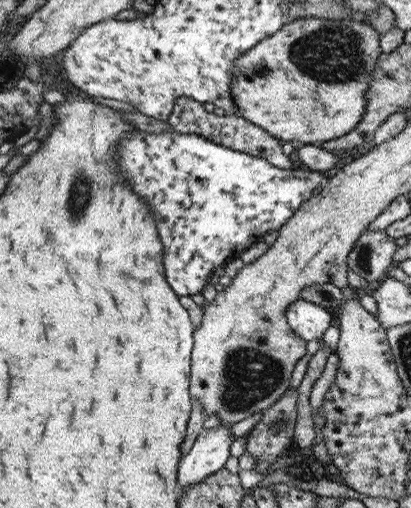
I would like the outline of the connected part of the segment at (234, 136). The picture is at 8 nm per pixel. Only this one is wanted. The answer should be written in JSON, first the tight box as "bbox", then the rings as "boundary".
{"bbox":[166,96,294,169],"boundary":[[[181,96],[174,100],[171,115],[166,121],[173,126],[176,132],[195,133],[219,145],[266,159],[271,165],[279,169],[292,169],[294,167],[291,155],[283,153],[283,141],[271,136],[265,129],[249,122],[241,115],[218,116],[214,112],[207,112],[203,104],[198,101],[187,96]]]}

